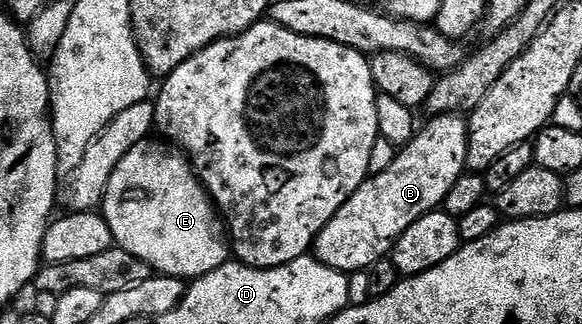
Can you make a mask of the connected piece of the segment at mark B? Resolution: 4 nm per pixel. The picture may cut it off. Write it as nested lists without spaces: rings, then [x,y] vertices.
[[[458,114],[436,116],[427,121],[426,125],[421,125],[414,139],[397,153],[392,164],[379,176],[370,176],[364,181],[356,190],[356,194],[352,194],[352,198],[348,198],[348,202],[344,202],[344,206],[336,210],[328,226],[320,230],[320,234],[314,240],[312,254],[317,260],[324,262],[324,266],[332,266],[347,274],[369,270],[376,261],[385,260],[391,255],[394,243],[408,226],[445,205],[452,186],[456,186],[458,179],[467,171],[468,124]]]

